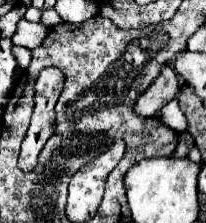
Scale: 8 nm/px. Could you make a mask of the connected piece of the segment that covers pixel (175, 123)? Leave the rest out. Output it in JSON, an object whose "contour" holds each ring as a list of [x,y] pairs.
{"contour":[[[179,90],[177,96],[161,110],[163,122],[165,122],[171,130],[175,130],[175,132],[183,132],[185,126],[187,126],[187,120],[185,120],[185,116],[183,116],[181,108],[179,108],[179,96],[181,96],[181,90]]]}

